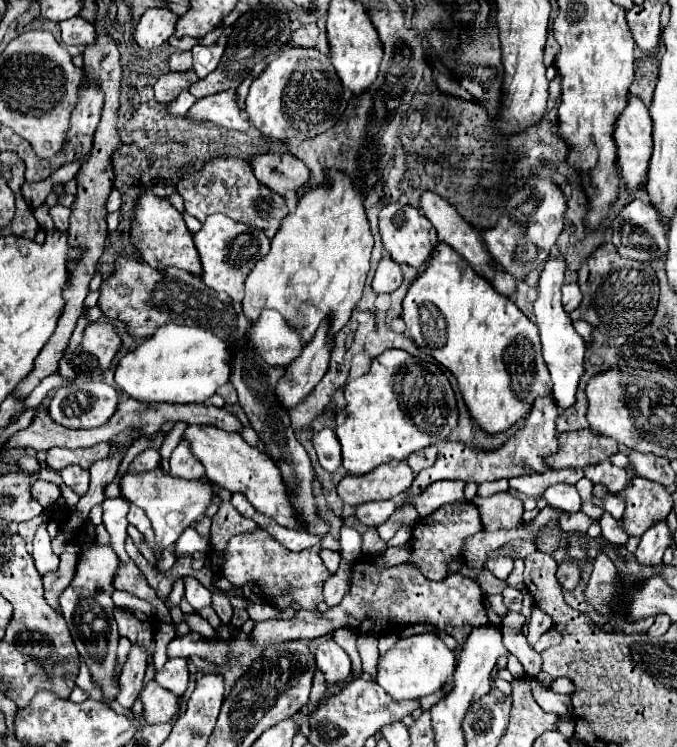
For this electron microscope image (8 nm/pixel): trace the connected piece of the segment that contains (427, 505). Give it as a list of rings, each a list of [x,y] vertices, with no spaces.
[[[436,481],[428,485],[428,489],[424,489],[424,493],[420,493],[414,503],[420,517],[428,517],[436,509],[440,509],[440,505],[464,501],[464,487],[464,481]]]

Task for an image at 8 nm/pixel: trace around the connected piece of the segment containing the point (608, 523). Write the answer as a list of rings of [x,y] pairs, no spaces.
[[[606,513],[602,519],[604,519],[604,523],[602,523],[602,535],[604,535],[608,541],[616,543],[616,545],[626,545],[628,535],[626,535],[626,533],[620,529],[620,525],[610,517],[610,513]]]

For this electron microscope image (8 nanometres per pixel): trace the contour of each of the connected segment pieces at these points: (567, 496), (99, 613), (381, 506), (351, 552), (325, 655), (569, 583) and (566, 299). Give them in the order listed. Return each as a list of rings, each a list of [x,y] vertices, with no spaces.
[[[556,483],[544,491],[544,497],[548,499],[548,505],[560,507],[564,511],[578,511],[580,509],[580,497],[578,497],[574,485]]]
[[[92,541],[90,549],[78,557],[74,579],[60,595],[60,609],[76,643],[76,649],[80,657],[86,661],[92,681],[100,687],[106,705],[110,701],[116,701],[116,693],[120,693],[118,673],[116,673],[118,629],[114,621],[114,601],[112,601],[112,593],[116,591],[114,575],[118,571],[118,563],[120,559],[110,545],[98,545],[96,541]]]
[[[376,501],[368,505],[358,505],[356,519],[368,527],[378,527],[394,513],[394,509],[396,509],[394,501]]]
[[[342,525],[340,529],[340,556],[349,562],[354,562],[362,554],[362,536],[355,529]]]
[[[332,639],[322,641],[316,647],[314,657],[316,657],[316,665],[324,673],[326,681],[342,681],[344,677],[348,677],[348,673],[350,673],[350,657]]]
[[[562,563],[558,567],[558,581],[564,589],[574,589],[580,577],[580,567],[572,565],[572,563]]]
[[[568,283],[562,287],[562,305],[566,313],[572,313],[582,303],[582,293],[578,289],[578,283]]]

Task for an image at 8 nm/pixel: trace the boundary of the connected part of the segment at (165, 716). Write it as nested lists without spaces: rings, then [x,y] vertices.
[[[154,679],[146,683],[140,699],[144,701],[144,713],[148,717],[148,723],[168,723],[180,707],[180,697],[158,685]]]

